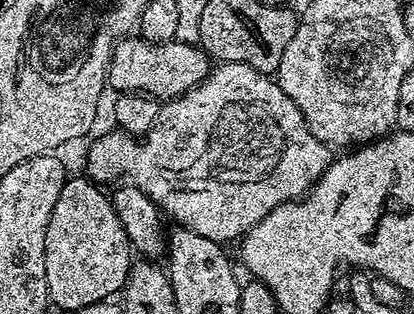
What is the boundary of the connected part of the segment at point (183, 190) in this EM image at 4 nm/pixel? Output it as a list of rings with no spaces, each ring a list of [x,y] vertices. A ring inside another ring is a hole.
[[[218,63],[211,70],[210,74],[202,83],[198,83],[190,91],[185,91],[179,95],[177,99],[163,102],[158,108],[158,120],[152,130],[145,137],[135,137],[127,133],[127,131],[119,131],[117,129],[109,129],[90,148],[86,151],[86,171],[93,182],[99,185],[118,185],[125,181],[136,189],[140,189],[140,193],[144,193],[158,207],[159,212],[171,215],[173,221],[179,227],[187,227],[192,233],[200,233],[200,237],[208,237],[214,239],[217,243],[225,244],[226,239],[237,240],[239,237],[251,231],[260,221],[264,221],[264,217],[268,217],[268,213],[272,213],[272,209],[276,209],[285,203],[292,203],[295,199],[303,198],[314,186],[315,181],[325,173],[332,162],[331,148],[325,143],[316,141],[316,137],[312,137],[312,133],[308,129],[304,117],[300,113],[300,109],[284,92],[282,86],[278,84],[271,76],[260,73],[256,69],[252,69],[248,65],[240,65],[239,63]]]

